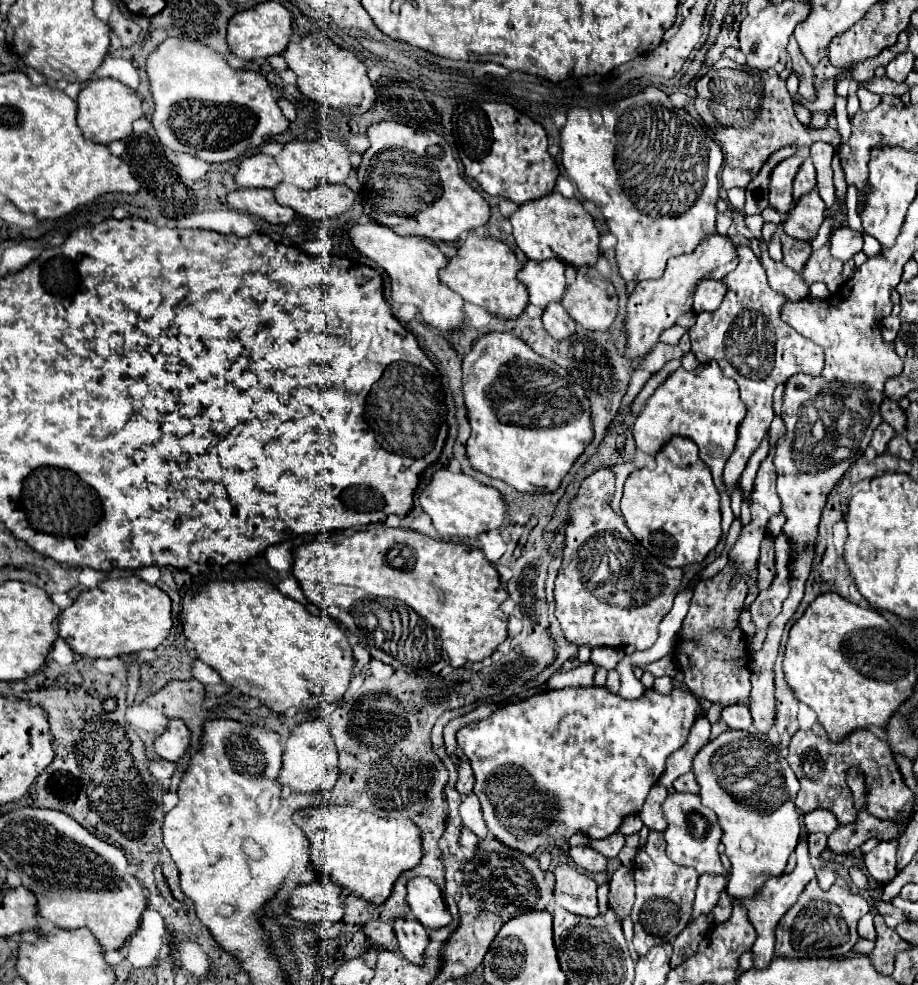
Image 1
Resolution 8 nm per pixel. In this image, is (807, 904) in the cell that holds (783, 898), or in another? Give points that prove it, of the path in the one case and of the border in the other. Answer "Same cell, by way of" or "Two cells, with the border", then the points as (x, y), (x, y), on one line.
Two cells, with the border (775, 957), (777, 925), (786, 915), (786, 912), (796, 904), (804, 888), (815, 879)

